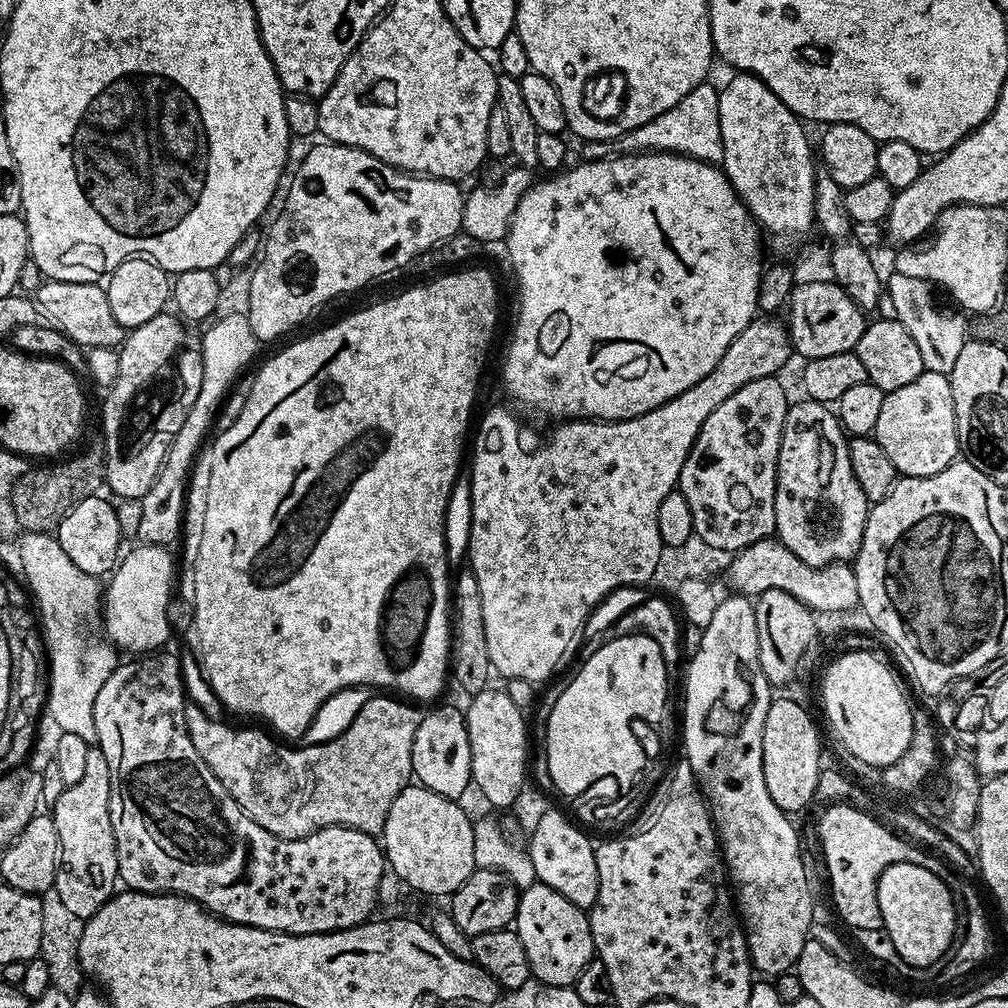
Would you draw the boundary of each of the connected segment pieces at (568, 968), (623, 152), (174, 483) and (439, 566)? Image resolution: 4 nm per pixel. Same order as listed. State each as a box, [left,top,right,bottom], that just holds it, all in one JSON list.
[[514,882,594,985],[581,82,723,165],[139,314,258,546],[192,268,496,737]]

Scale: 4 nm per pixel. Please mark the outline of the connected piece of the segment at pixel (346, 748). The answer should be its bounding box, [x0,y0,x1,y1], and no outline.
[184,694,424,840]

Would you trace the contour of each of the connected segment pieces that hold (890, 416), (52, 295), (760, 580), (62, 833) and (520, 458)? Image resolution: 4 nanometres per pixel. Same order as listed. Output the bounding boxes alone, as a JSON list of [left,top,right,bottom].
[[874,370,960,476],[34,279,126,349],[726,538,859,613],[50,746,118,921],[468,318,794,685]]

